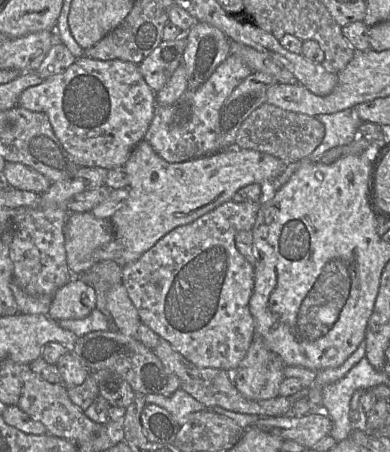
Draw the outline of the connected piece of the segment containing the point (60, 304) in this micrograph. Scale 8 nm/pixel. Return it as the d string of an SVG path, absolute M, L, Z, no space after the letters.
M73 277L52 296L48 316L55 321L82 319L95 308L94 288L80 277Z

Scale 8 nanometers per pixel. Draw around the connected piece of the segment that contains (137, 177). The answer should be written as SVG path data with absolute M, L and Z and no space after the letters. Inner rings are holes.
M141 140L122 167L129 179L129 195L124 205L110 218L114 240L121 245L124 266L139 259L159 239L174 228L189 224L249 184L273 181L284 169L278 158L250 149L229 148L179 163L162 159L152 146Z

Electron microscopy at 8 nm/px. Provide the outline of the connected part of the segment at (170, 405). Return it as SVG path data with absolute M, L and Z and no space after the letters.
M181 388L171 396L148 394L145 396L145 402L166 409L180 426L185 424L190 414L203 411L206 407Z

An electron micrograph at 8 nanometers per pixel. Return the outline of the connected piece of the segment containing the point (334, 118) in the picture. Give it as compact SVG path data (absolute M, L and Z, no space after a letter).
M354 107L333 114L315 116L324 126L324 137L321 143L305 159L300 161L317 161L326 151L347 145L355 139L355 133L362 121Z

